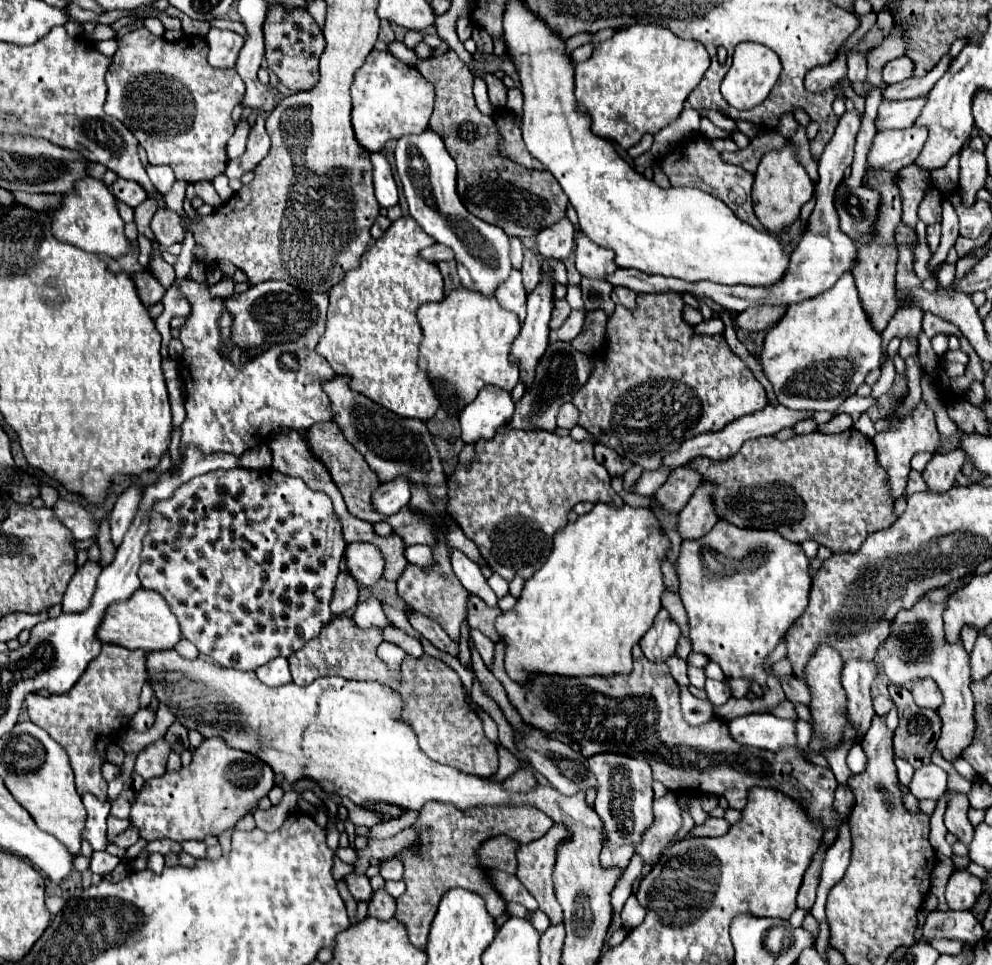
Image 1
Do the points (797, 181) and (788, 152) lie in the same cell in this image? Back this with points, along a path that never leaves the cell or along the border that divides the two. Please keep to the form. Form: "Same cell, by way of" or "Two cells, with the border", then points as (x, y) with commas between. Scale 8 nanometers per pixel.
Same cell, by way of (790, 167)

